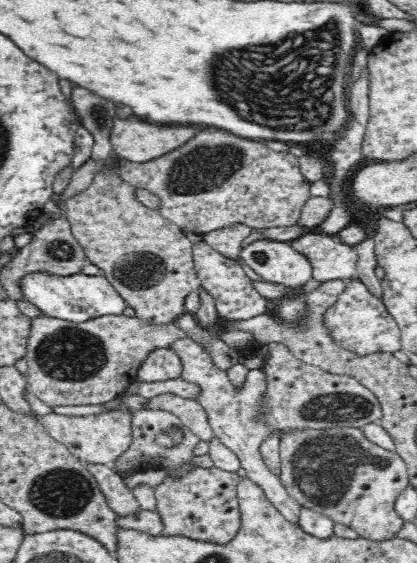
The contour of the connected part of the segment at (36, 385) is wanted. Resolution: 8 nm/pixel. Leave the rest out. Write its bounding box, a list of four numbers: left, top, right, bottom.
[25,314,186,407]

